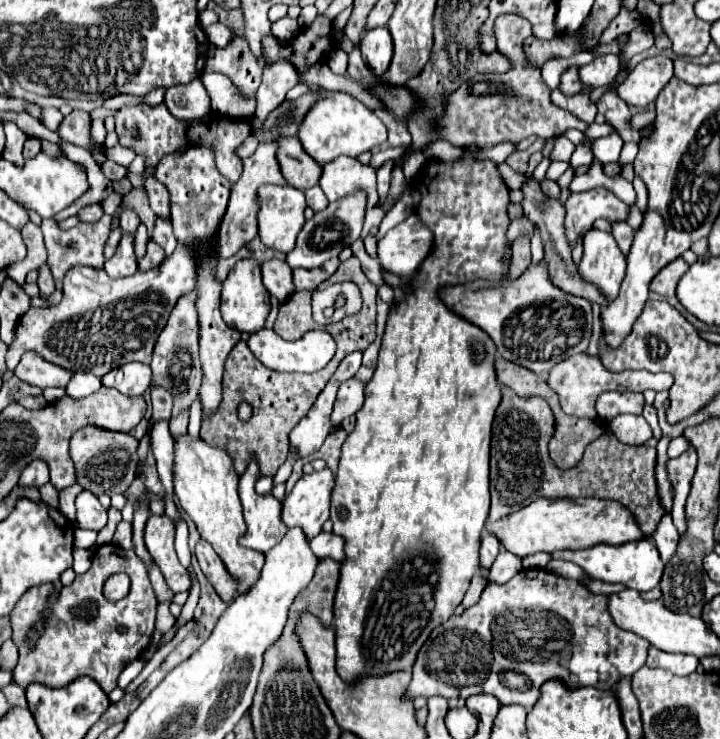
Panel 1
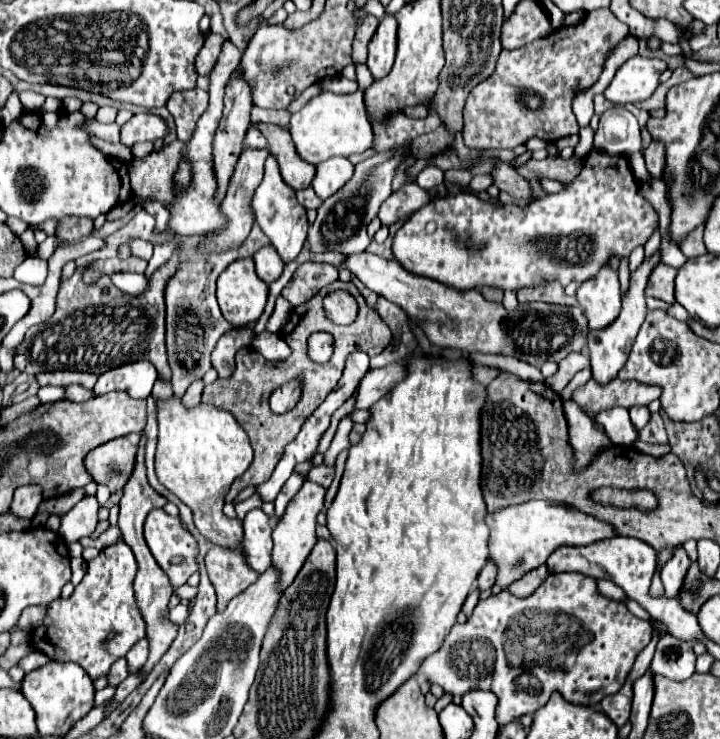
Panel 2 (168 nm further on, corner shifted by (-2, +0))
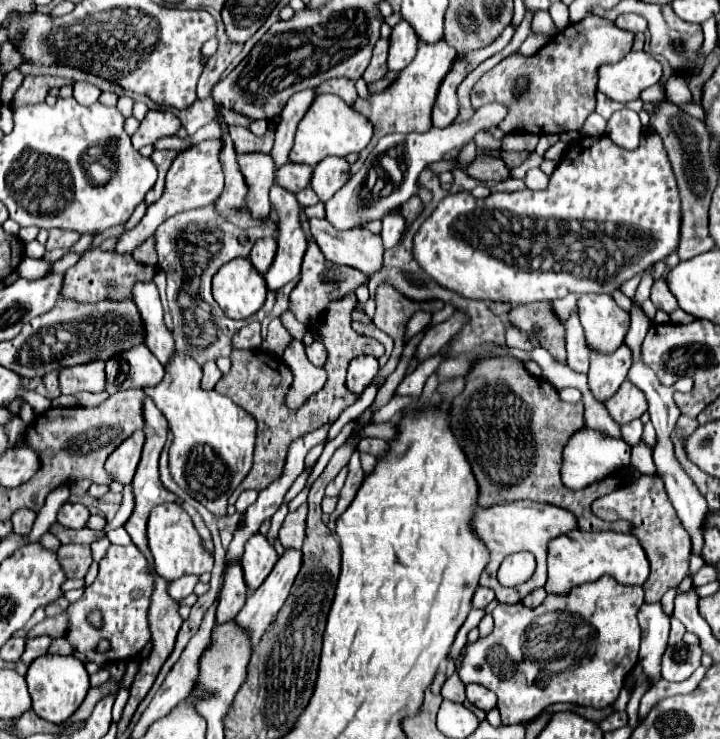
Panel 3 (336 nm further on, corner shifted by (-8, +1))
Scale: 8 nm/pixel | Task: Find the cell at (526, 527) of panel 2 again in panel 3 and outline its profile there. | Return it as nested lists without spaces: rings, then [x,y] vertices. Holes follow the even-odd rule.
[[[514,501],[514,503],[502,503],[502,505],[496,505],[496,507],[488,507],[488,509],[478,509],[476,515],[474,515],[472,525],[474,525],[478,537],[490,549],[490,563],[486,565],[486,569],[484,569],[484,573],[480,577],[480,585],[492,587],[494,593],[496,593],[496,599],[500,603],[518,603],[532,589],[542,587],[546,583],[546,551],[548,551],[548,543],[552,539],[556,539],[558,535],[580,529],[576,517],[570,511],[566,511],[562,507],[556,507],[556,505],[532,503],[532,501]],[[518,551],[534,553],[534,557],[538,561],[538,567],[536,567],[534,575],[526,583],[522,583],[518,587],[502,587],[498,583],[498,579],[496,579],[498,567],[508,555],[518,553]]]

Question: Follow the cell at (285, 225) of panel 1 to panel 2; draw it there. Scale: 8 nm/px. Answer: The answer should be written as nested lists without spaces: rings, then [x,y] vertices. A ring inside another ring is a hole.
[[[268,154],[266,164],[264,164],[264,180],[258,186],[254,200],[252,200],[252,208],[254,208],[254,220],[260,224],[262,232],[270,238],[270,244],[276,248],[276,252],[280,254],[282,262],[288,264],[292,262],[300,250],[302,244],[306,240],[306,232],[308,232],[308,220],[306,220],[306,208],[302,208],[296,200],[296,192],[284,184],[280,170],[278,170],[278,162],[272,154]]]

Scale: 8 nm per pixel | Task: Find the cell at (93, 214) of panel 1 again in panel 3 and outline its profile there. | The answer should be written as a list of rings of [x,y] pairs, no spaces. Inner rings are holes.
[[[52,229],[50,237],[46,241],[46,249],[52,251],[56,247],[72,247],[78,243],[82,235],[78,235],[76,231],[68,231],[68,229]]]

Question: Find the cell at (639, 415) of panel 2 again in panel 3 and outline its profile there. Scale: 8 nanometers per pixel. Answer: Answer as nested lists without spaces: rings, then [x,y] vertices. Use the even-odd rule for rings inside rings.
[[[640,419],[632,421],[632,423],[626,423],[622,427],[622,433],[624,433],[624,441],[630,443],[630,445],[638,445],[640,443],[640,437],[642,437],[642,429],[644,429],[644,423]]]

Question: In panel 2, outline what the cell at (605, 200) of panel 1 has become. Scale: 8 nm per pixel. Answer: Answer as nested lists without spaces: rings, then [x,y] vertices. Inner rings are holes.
[[[590,150],[582,162],[580,174],[564,184],[564,190],[556,194],[546,194],[544,198],[532,200],[526,206],[516,204],[494,204],[484,202],[478,196],[460,192],[456,196],[446,196],[428,202],[424,208],[414,212],[408,222],[394,236],[394,258],[418,276],[438,280],[450,288],[470,290],[470,288],[500,288],[500,290],[522,290],[538,284],[568,282],[582,284],[594,278],[604,266],[610,264],[612,256],[618,260],[628,258],[636,246],[644,246],[658,226],[658,214],[652,204],[642,196],[640,184],[630,172],[630,162],[626,156],[610,156],[608,152]]]

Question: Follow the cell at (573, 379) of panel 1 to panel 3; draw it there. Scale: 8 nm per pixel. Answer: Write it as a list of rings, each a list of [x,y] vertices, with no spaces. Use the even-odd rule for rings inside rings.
[[[626,379],[620,389],[610,399],[606,399],[606,409],[610,411],[614,421],[624,425],[632,419],[642,417],[642,413],[648,409],[648,401],[644,391],[640,391],[634,383]]]

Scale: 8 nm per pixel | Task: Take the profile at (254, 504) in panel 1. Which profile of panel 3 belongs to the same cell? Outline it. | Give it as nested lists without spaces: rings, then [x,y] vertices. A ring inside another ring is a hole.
[[[258,531],[248,539],[248,543],[244,547],[244,555],[242,555],[242,569],[244,569],[244,579],[250,587],[250,591],[258,589],[264,583],[264,579],[272,571],[276,559],[278,559],[278,553],[268,543],[266,535],[262,535]]]

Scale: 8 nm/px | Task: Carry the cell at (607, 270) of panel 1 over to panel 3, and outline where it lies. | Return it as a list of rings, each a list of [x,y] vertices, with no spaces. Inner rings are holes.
[[[584,293],[578,299],[578,311],[590,349],[612,353],[620,347],[630,327],[630,313],[620,309],[612,295]]]

